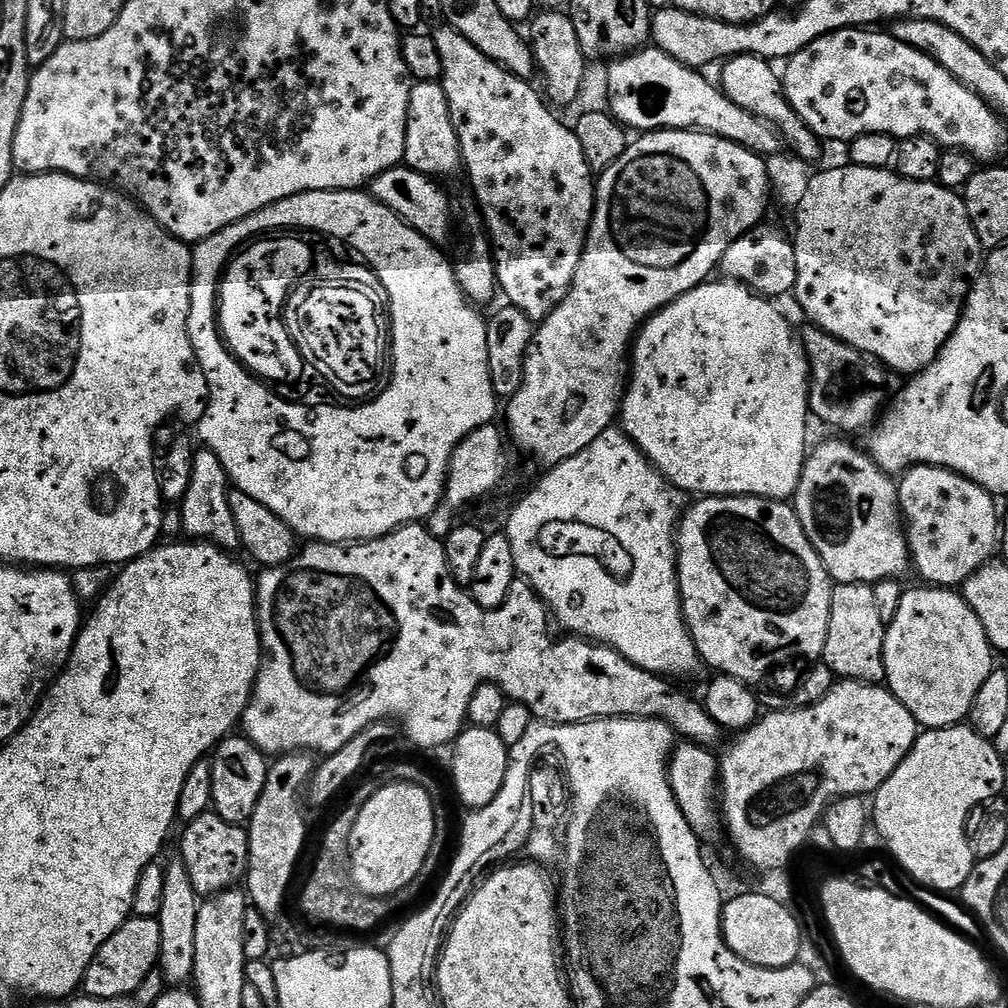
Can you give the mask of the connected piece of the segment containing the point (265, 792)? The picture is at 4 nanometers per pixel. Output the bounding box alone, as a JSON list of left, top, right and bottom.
[246,751,313,918]

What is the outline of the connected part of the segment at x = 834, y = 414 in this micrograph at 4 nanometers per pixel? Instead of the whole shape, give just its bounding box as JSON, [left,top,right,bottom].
[799,326,890,434]

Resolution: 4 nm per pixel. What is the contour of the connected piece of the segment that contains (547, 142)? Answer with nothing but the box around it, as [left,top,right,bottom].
[431,26,596,322]

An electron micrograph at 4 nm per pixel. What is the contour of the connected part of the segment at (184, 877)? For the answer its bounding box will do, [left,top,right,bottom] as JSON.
[158,858,202,986]

